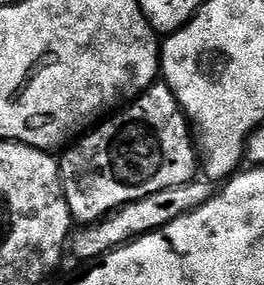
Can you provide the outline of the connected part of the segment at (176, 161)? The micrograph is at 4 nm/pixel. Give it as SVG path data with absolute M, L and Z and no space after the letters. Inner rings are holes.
M164 81L154 83L131 105L82 134L65 153L59 159L61 184L69 211L81 225L98 223L123 205L159 193L159 189L183 185L199 171L191 124Z

